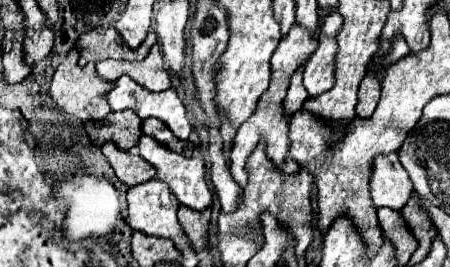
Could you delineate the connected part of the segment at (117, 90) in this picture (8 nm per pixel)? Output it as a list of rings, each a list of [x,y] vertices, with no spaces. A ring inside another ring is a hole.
[[[121,76],[113,84],[111,92],[107,92],[107,102],[113,112],[129,108],[141,120],[159,118],[179,140],[187,140],[191,134],[185,106],[171,88],[163,92],[149,92],[147,88],[133,82],[129,76]]]

